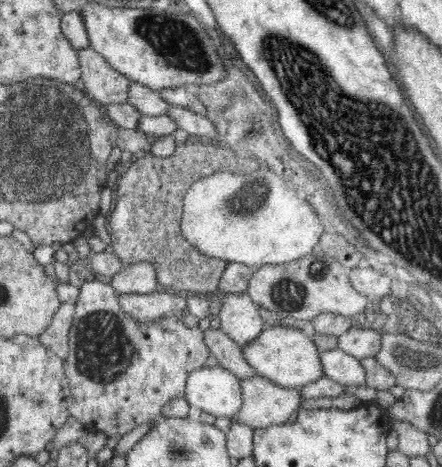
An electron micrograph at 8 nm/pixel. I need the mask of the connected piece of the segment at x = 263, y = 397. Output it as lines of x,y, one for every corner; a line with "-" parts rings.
254,375
239,380
241,405
231,422
247,424
253,428
279,425
297,411
302,396
299,389
271,383
263,376

